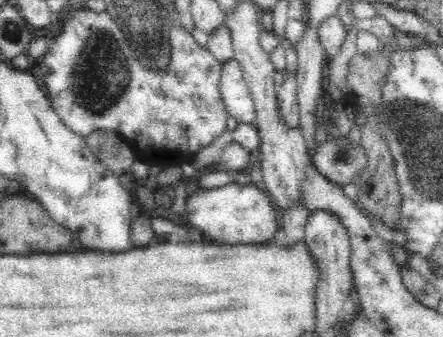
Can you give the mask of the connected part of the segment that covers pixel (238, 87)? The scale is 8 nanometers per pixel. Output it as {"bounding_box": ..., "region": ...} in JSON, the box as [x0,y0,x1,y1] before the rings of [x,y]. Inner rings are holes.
{"bounding_box":[219,58,258,126],"region":[[[234,58],[223,63],[219,90],[229,117],[234,118],[238,124],[256,126],[258,115],[255,101],[240,64]]]}

